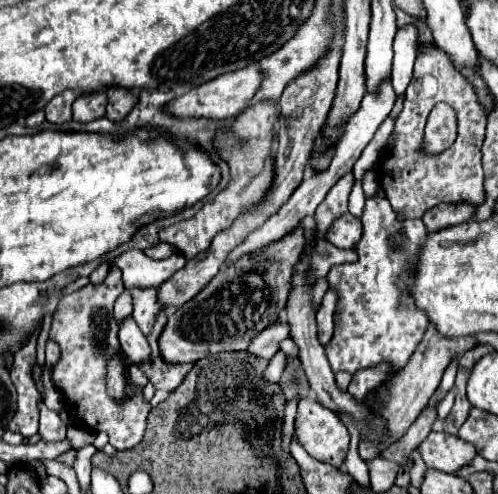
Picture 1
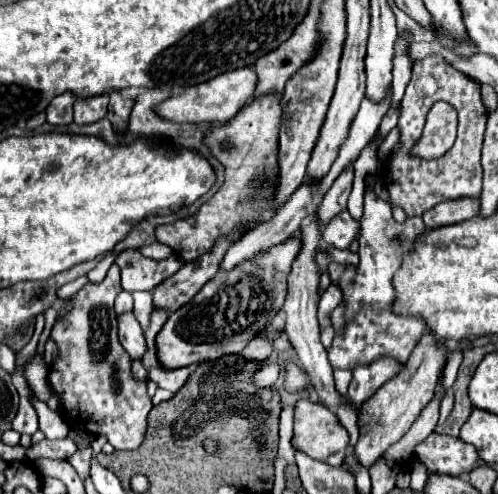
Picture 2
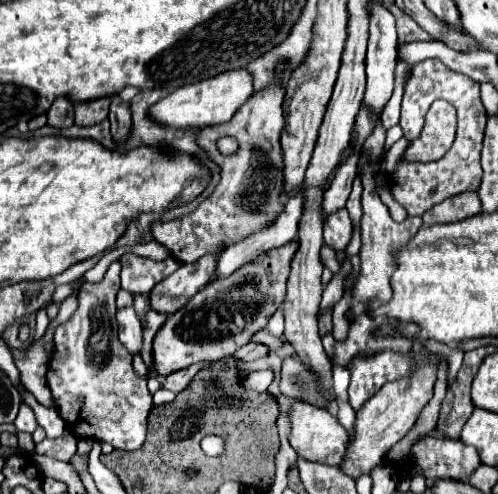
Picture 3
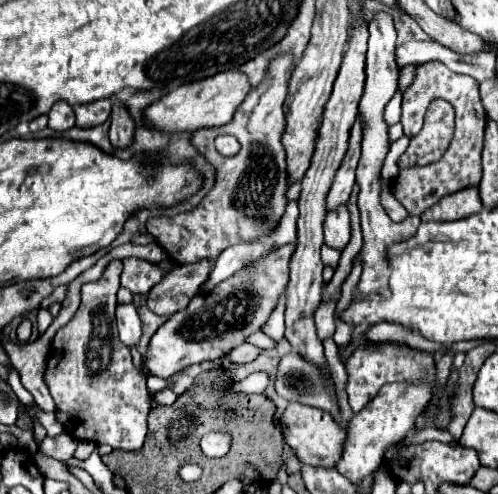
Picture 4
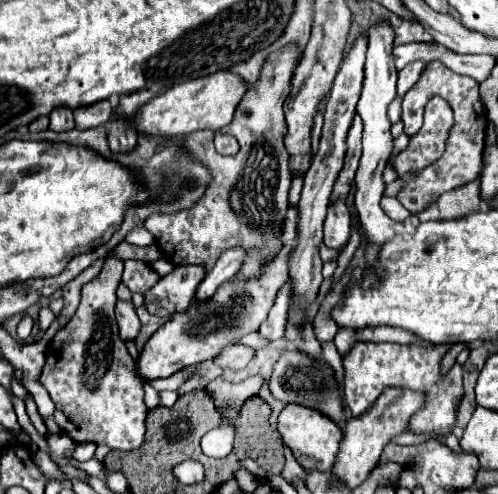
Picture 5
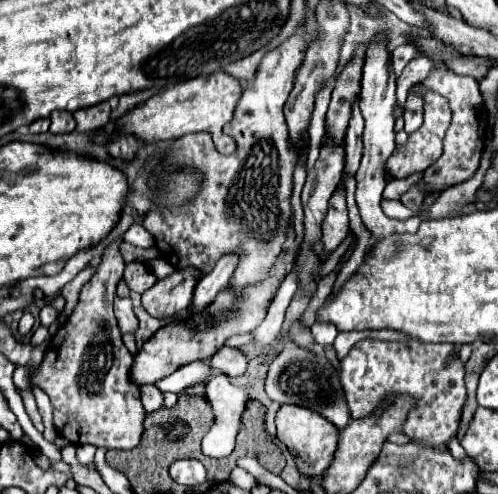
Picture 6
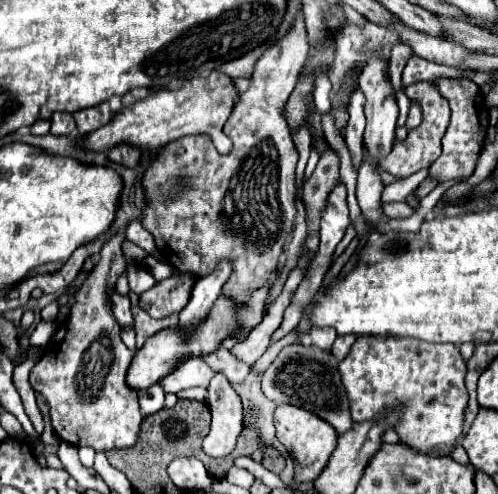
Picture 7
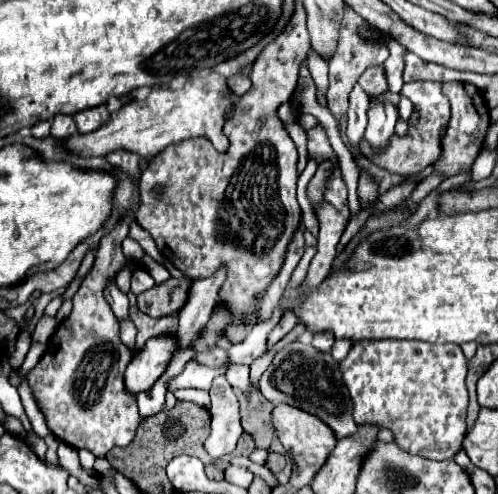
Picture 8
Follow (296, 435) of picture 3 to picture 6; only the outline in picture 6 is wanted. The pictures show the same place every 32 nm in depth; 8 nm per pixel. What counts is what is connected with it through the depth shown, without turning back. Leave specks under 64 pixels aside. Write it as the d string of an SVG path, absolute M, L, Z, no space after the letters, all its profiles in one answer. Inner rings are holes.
M282 404L276 412L276 428L278 428L278 440L298 456L296 466L306 478L320 476L332 462L332 456L338 446L338 430L332 428L328 420L322 420L316 412L292 404Z

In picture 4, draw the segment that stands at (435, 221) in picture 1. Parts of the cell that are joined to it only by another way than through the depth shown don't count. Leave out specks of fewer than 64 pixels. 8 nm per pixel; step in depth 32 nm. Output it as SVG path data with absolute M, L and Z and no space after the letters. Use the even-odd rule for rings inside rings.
M468 186L468 188L458 190L454 194L446 194L438 204L434 204L426 212L422 212L420 218L424 222L458 220L458 218L464 218L464 216L480 212L480 210L482 210L482 202L478 196L478 188Z

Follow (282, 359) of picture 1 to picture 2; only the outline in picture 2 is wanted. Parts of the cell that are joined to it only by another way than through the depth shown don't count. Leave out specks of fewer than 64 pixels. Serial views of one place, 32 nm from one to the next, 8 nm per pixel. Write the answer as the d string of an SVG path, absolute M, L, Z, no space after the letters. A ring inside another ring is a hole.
M270 364L270 366L266 366L266 368L262 368L260 372L256 372L254 374L254 386L256 388L268 388L268 386L272 386L274 382L276 382L276 378L278 378L278 374L280 374L280 366L278 364Z

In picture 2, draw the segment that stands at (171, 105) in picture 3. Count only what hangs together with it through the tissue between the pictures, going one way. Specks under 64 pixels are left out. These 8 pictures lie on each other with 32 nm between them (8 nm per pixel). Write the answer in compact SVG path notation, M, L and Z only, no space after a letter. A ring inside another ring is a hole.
M240 68L236 72L224 72L212 80L206 80L204 84L194 84L190 88L184 88L180 94L174 94L160 102L154 112L160 118L166 118L176 124L200 124L200 122L228 122L236 116L236 112L248 104L254 98L256 88L256 72L252 68Z

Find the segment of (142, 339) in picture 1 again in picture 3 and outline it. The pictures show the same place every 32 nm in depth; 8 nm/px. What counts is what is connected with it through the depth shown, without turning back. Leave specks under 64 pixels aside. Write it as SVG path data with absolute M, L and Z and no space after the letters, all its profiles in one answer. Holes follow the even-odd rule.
M134 306L118 308L116 320L118 320L120 342L130 350L130 354L136 354L142 346L142 324L140 324L140 318L136 316Z

